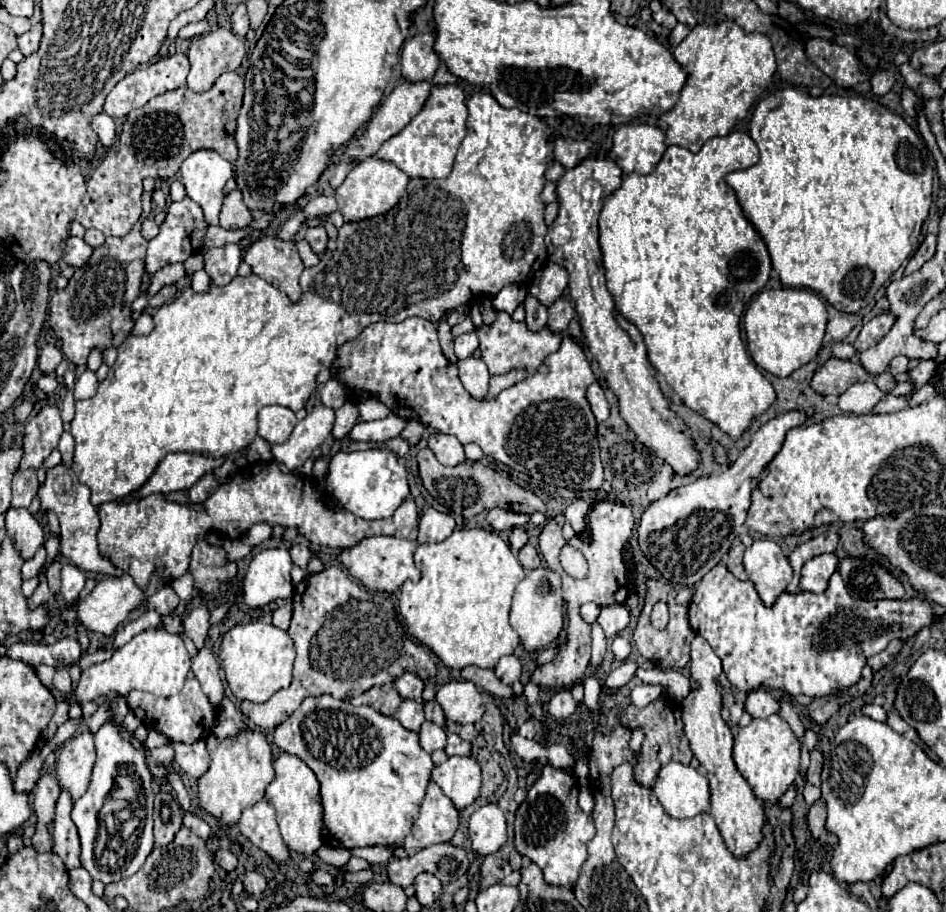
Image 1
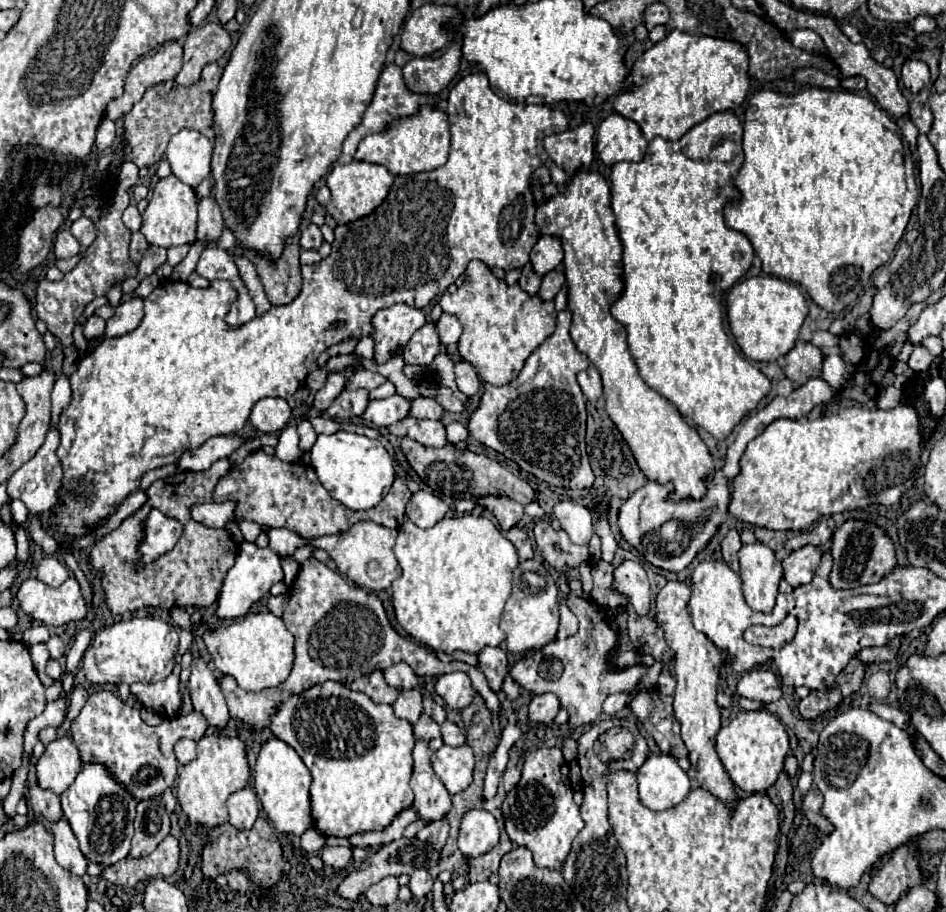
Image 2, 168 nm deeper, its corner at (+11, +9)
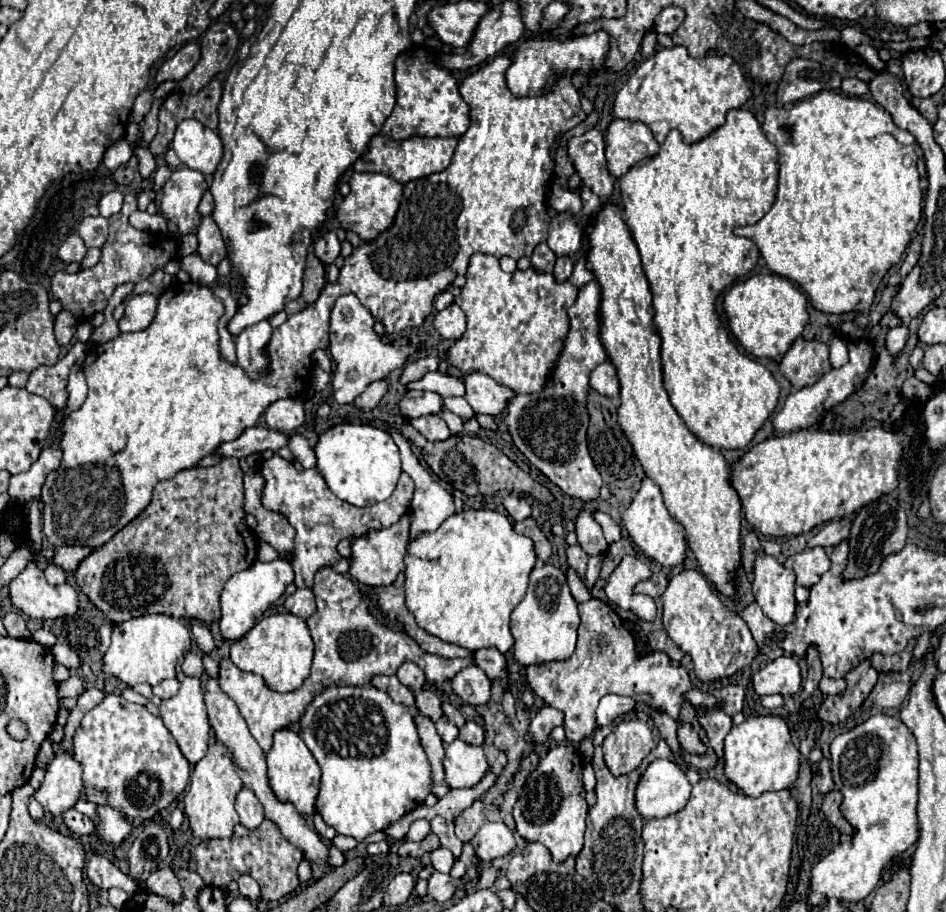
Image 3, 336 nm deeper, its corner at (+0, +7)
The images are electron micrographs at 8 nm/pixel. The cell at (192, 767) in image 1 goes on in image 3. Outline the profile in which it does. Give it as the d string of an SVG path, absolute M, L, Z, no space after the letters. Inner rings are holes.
M185 678L181 682L179 692L169 698L169 700L161 700L161 720L165 722L165 726L169 728L169 732L173 734L173 738L177 740L183 756L195 764L199 762L209 746L209 718L207 718L207 710L205 710L205 702L203 702L203 692L201 692L201 682L197 678Z

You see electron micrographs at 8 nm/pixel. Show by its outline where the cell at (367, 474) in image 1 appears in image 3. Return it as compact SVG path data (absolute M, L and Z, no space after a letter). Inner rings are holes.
M341 422L323 432L313 450L317 456L317 470L325 478L329 490L353 506L371 506L383 502L397 486L401 474L399 448L391 434L381 428L371 424Z

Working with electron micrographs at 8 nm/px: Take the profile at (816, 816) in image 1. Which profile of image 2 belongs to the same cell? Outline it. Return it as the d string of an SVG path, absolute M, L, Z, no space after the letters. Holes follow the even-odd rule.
M812 786L810 790L803 798L802 811L806 814L806 818L812 822L812 825L816 826L820 832L824 834L830 834L834 830L834 826L824 818L821 814L821 807L823 804L823 796L821 792L818 792L816 786Z

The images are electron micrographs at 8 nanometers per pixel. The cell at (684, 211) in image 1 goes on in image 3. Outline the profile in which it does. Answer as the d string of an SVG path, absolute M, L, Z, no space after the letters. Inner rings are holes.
M729 110L727 122L697 144L685 144L679 130L671 130L661 150L635 164L621 180L621 198L627 226L641 252L643 270L651 284L655 326L661 336L661 360L665 390L695 438L711 448L745 448L779 402L779 384L773 374L752 357L739 352L717 312L717 296L737 278L753 270L759 258L757 246L733 234L735 226L759 222L775 202L777 188L777 148L765 138L757 118L749 110Z

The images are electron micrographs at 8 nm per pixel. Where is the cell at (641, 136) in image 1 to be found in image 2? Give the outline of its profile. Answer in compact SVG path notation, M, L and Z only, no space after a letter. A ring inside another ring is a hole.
M610 114L598 128L596 152L606 166L616 162L640 162L646 154L646 138L634 120Z

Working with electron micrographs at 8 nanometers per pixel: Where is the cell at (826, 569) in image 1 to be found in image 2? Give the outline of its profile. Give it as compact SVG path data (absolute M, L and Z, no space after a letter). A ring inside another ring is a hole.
M804 546L792 552L788 558L782 560L784 580L790 586L802 586L802 584L812 582L820 556L822 556L822 550L818 546Z

